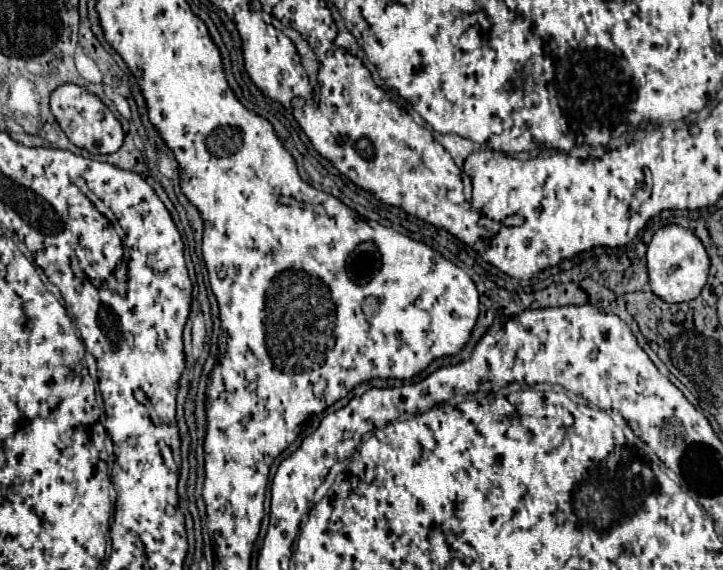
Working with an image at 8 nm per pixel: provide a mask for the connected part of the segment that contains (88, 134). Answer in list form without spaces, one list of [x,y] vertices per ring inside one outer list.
[[[62,84],[50,94],[50,110],[54,118],[58,120],[64,134],[78,146],[92,154],[112,154],[122,146],[124,132],[116,116],[110,112],[110,108],[104,106],[104,102],[98,96],[88,94],[82,86],[76,84]]]

